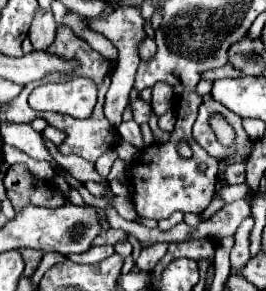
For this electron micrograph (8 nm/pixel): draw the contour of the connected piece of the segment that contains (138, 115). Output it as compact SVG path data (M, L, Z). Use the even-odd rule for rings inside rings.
M135 99L131 103L131 111L133 111L133 119L141 125L141 123L147 123L147 119L151 115L151 105L147 101L143 101L143 99Z

